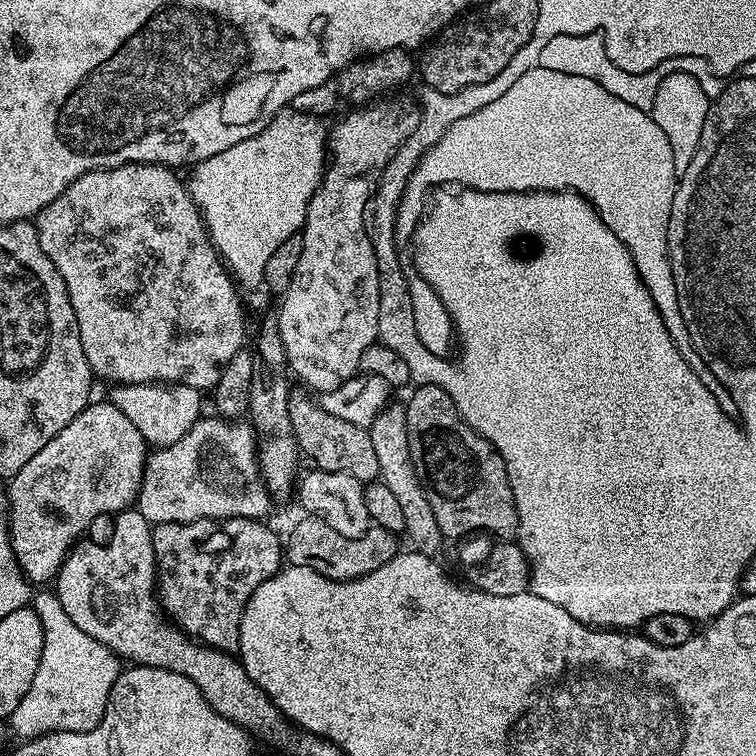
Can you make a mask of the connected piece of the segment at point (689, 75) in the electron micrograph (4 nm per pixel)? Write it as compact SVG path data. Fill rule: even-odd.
M684 58L684 60L672 60L672 62L666 62L666 64L662 64L662 66L658 66L656 70L660 70L660 68L674 68L674 70L670 70L670 72L666 72L666 74L662 74L660 76L660 88L656 90L656 94L654 94L653 102L654 102L654 114L656 120L662 120L662 126L666 128L666 132L668 132L668 136L670 136L670 140L672 140L672 148L676 150L676 158L678 158L678 164L682 166L686 166L688 164L688 160L690 160L690 150L694 148L694 144L696 144L696 138L698 138L698 132L700 132L700 124L702 124L702 114L704 114L704 96L702 96L702 92L698 90L698 82L702 80L704 84L710 80L710 84L706 84L706 86L710 86L710 92L716 92L716 94L712 94L712 98L714 96L718 96L720 92L728 92L730 88L732 88L733 84L736 84L738 80L748 80L748 64L744 64L746 66L746 72L740 72L738 76L736 76L736 72L740 70L740 68L736 68L730 76L726 76L726 78L722 78L720 80L720 74L718 74L718 78L714 76L714 84L712 84L712 72L710 72L710 68L706 68L704 64L702 64L702 60L688 60L688 58ZM688 68L706 68L706 74L696 74L696 70L688 70ZM668 114L684 114L684 116L688 116L688 120L692 118L694 120L694 126L688 126L688 128L676 128L676 124L672 124L672 122L678 122L678 116L668 116Z

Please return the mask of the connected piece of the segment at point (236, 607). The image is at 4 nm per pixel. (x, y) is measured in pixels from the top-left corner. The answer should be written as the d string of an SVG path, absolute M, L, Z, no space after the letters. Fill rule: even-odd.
M230 518L229 520L195 520L189 524L157 524L152 530L154 542L154 558L156 559L156 574L158 577L158 599L162 605L162 611L177 628L181 628L193 640L207 644L210 648L216 648L219 652L236 654L240 651L240 619L244 613L246 602L262 582L266 582L271 576L276 575L282 567L282 540L276 537L272 528L267 528L264 520L247 520L246 518Z

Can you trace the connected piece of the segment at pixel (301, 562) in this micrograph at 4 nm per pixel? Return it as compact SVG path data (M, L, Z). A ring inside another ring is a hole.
M308 514L303 518L305 520L300 520L293 526L288 540L286 536L287 563L291 566L306 566L331 580L356 580L359 576L370 574L374 570L378 570L378 566L386 566L386 562L390 562L390 558L394 558L398 551L398 545L396 545L397 533L388 532L384 528L369 526L357 540L351 540L334 530L330 530L330 526L326 526L326 522L318 516Z

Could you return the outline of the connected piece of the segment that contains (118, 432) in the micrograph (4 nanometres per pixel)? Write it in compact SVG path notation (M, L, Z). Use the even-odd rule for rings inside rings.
M92 402L10 477L6 489L8 537L29 582L44 586L47 580L55 581L72 545L103 512L115 514L135 505L145 459L146 445L138 426L114 405Z

